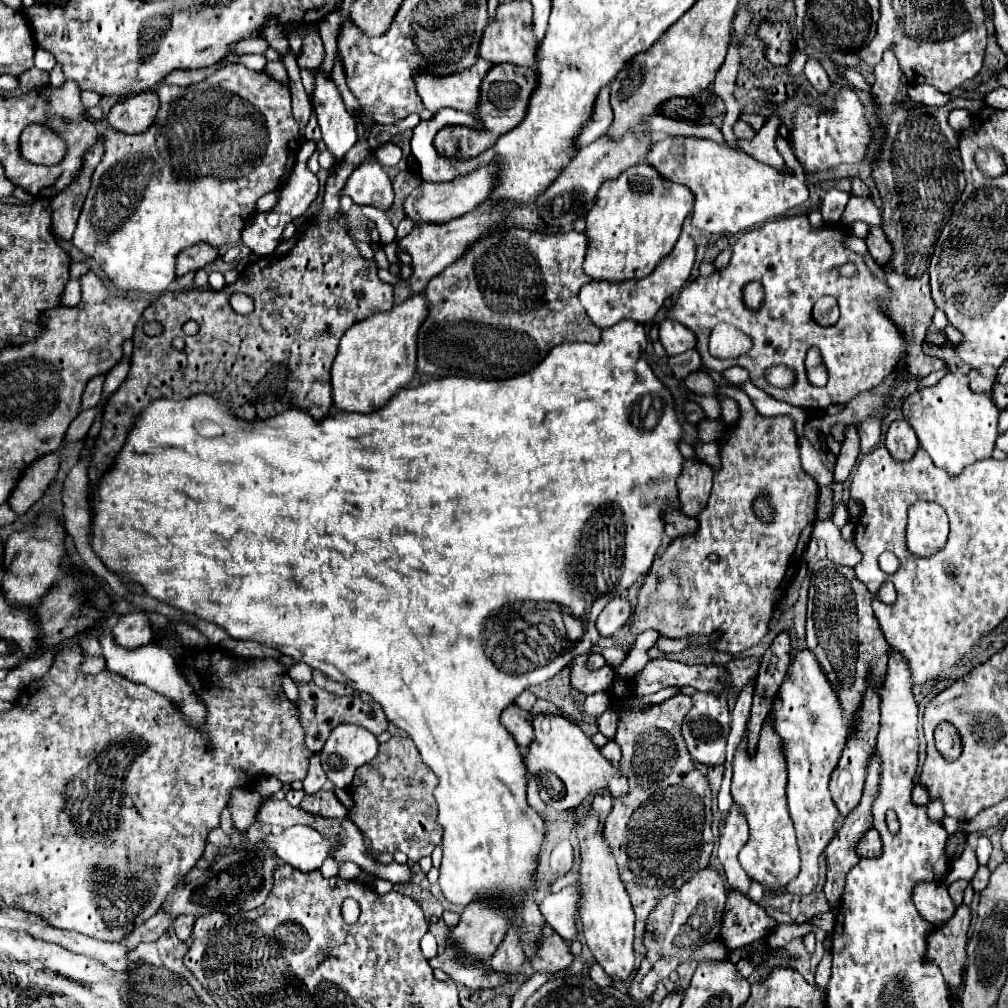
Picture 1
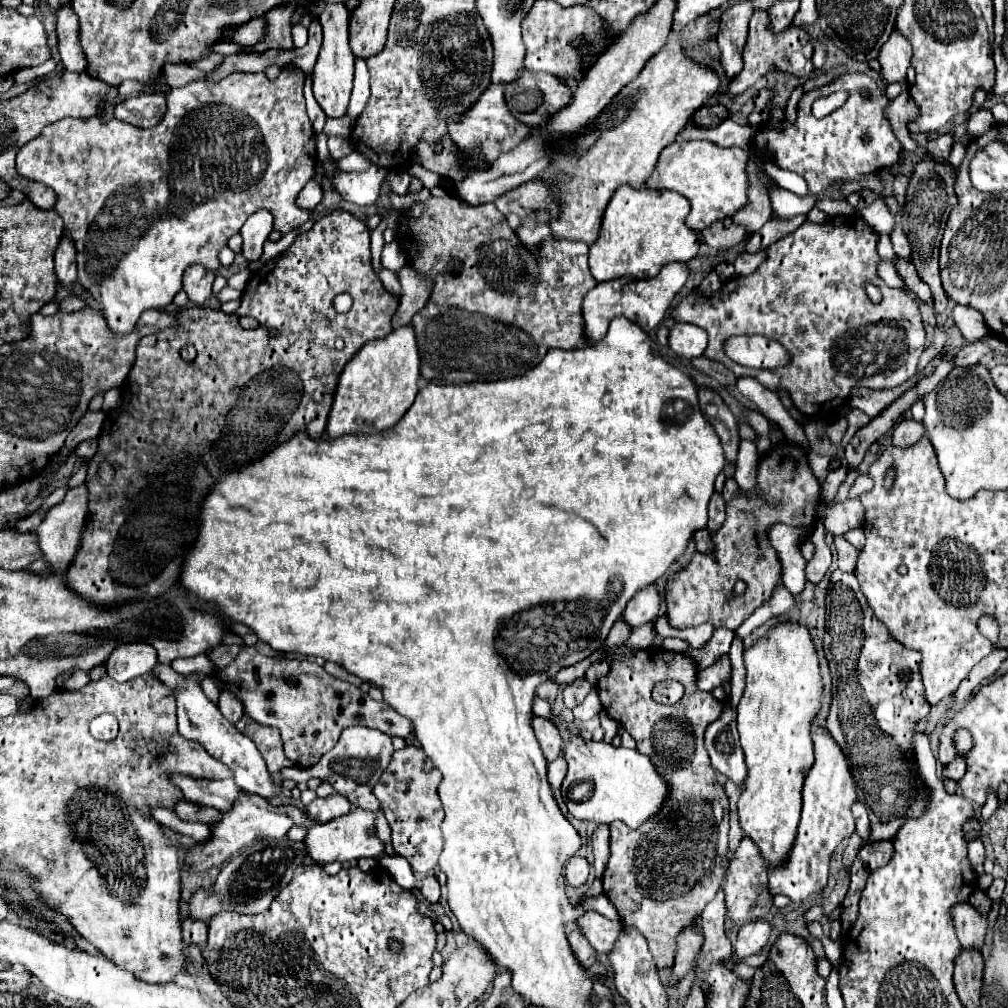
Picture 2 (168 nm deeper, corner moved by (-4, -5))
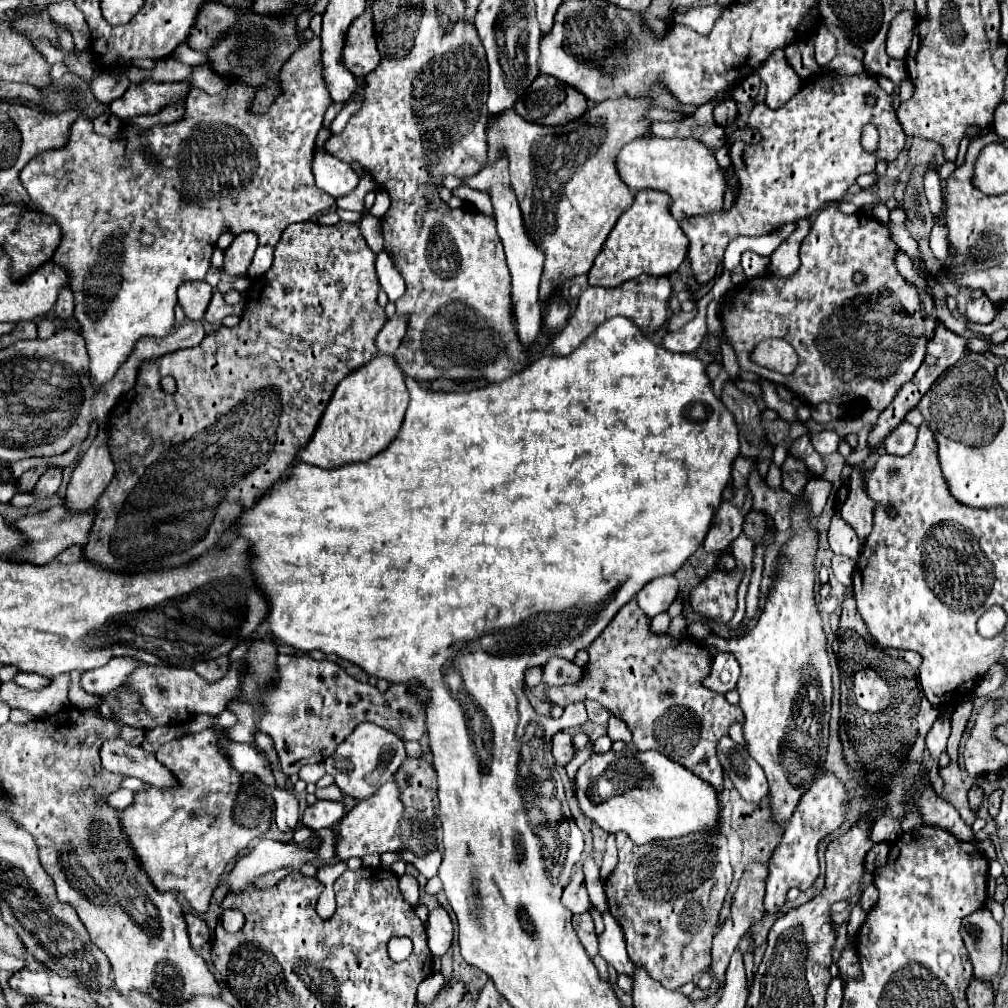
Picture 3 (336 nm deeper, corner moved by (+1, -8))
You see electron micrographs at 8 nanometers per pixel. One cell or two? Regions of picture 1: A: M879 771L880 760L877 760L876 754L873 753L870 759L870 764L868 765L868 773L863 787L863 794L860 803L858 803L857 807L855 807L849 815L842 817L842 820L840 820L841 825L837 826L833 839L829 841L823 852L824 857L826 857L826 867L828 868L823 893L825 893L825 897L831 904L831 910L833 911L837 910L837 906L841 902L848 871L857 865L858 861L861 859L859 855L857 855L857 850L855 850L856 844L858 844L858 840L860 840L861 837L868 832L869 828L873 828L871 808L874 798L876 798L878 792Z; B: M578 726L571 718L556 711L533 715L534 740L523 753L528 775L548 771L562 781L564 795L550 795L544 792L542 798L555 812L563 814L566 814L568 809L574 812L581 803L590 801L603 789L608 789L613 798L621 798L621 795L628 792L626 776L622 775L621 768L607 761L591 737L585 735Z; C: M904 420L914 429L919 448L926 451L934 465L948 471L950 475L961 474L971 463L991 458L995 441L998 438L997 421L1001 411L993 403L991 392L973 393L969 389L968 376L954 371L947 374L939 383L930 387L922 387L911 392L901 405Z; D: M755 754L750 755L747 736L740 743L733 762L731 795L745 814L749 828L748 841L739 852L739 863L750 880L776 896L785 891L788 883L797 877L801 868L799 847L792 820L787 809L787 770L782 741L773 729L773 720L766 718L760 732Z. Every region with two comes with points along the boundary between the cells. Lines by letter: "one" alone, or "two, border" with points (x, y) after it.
A: one
B: one
C: one
D: one

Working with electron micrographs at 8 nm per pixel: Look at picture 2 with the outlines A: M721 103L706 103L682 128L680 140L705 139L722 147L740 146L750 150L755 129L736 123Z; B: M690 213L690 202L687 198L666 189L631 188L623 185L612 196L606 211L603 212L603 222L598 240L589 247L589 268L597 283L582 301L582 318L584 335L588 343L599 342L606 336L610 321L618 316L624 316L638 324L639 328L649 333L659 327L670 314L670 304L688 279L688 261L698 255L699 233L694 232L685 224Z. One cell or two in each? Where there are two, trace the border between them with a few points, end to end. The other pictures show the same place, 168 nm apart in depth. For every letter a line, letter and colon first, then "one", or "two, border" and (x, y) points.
A: two, border (692, 117), (692, 120), (700, 127), (712, 127), (729, 118)
B: two, border (686, 263), (682, 261), (667, 263), (653, 277), (634, 278), (622, 276), (597, 283)

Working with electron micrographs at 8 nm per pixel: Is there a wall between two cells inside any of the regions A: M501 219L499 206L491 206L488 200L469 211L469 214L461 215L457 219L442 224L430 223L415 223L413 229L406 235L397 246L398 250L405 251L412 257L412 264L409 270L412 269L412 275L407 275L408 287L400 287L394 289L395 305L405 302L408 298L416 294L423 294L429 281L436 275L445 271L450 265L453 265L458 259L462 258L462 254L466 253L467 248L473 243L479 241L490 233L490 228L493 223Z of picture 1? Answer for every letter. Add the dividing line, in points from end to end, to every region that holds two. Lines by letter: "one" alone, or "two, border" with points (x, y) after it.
A: one

